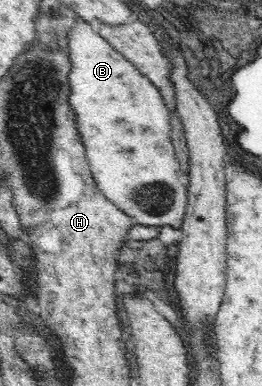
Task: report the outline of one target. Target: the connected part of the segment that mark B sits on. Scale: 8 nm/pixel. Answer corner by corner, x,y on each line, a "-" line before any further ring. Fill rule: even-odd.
84,20
68,32
67,44
70,106
78,114
97,189
134,222
158,226
157,238
170,244
172,230
181,228
189,192
170,136
170,114
158,88

